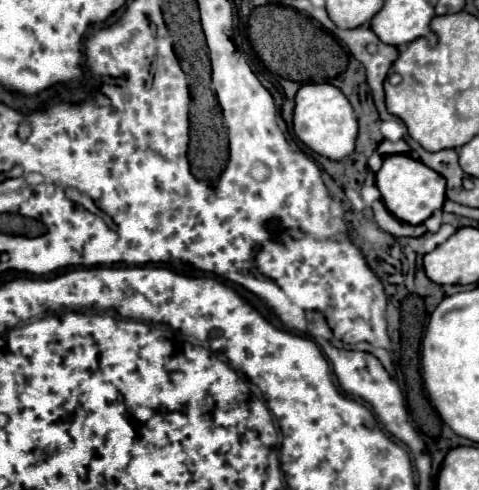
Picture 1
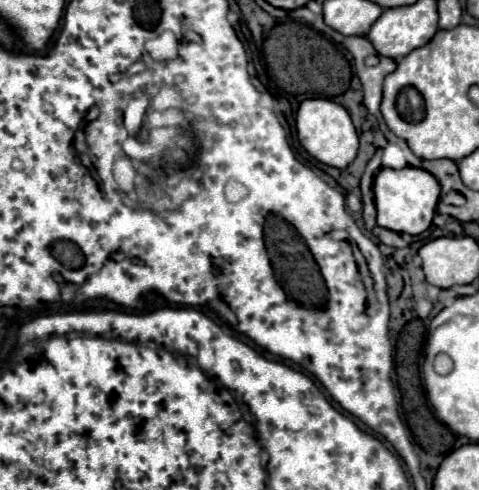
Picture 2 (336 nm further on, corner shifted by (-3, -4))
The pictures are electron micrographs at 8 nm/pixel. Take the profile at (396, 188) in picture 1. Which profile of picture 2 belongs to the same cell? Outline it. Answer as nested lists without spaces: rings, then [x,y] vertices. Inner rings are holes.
[[[382,168],[376,178],[374,178],[374,200],[376,200],[376,222],[382,228],[394,230],[394,232],[404,232],[404,234],[422,234],[430,224],[432,216],[438,204],[440,196],[440,184],[438,180],[420,168]]]

